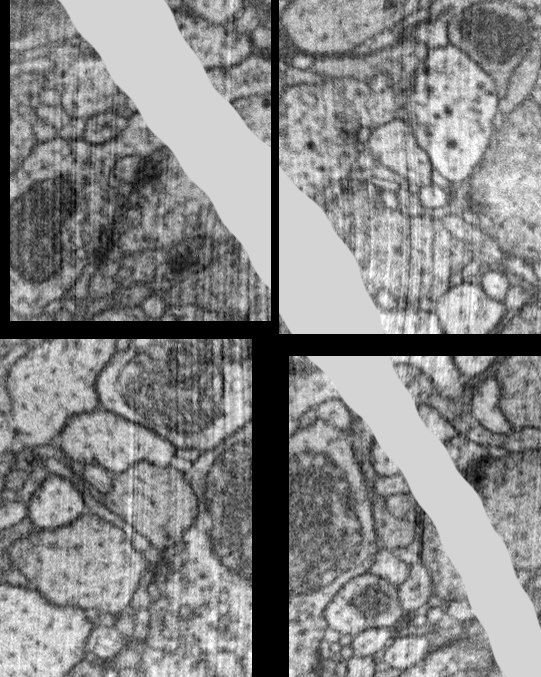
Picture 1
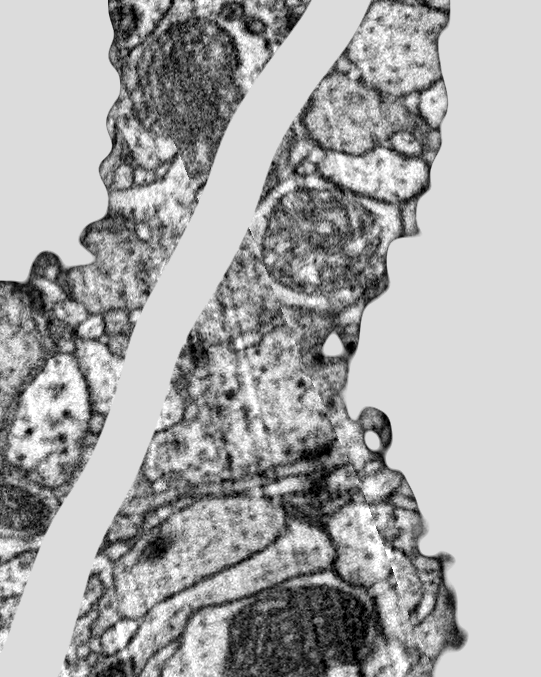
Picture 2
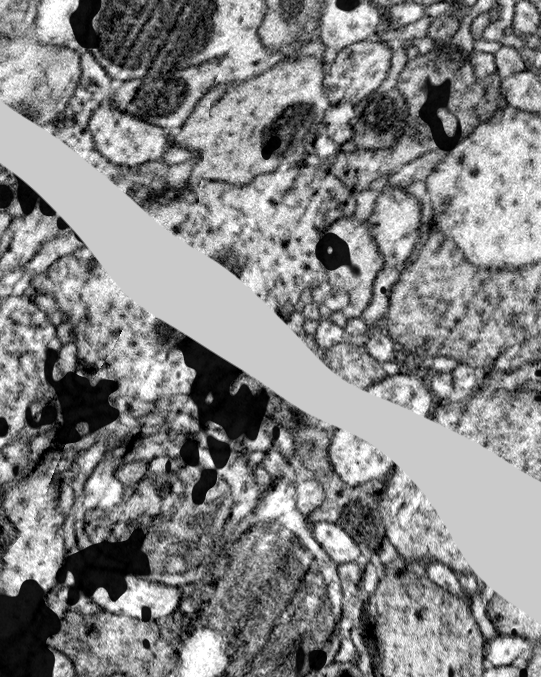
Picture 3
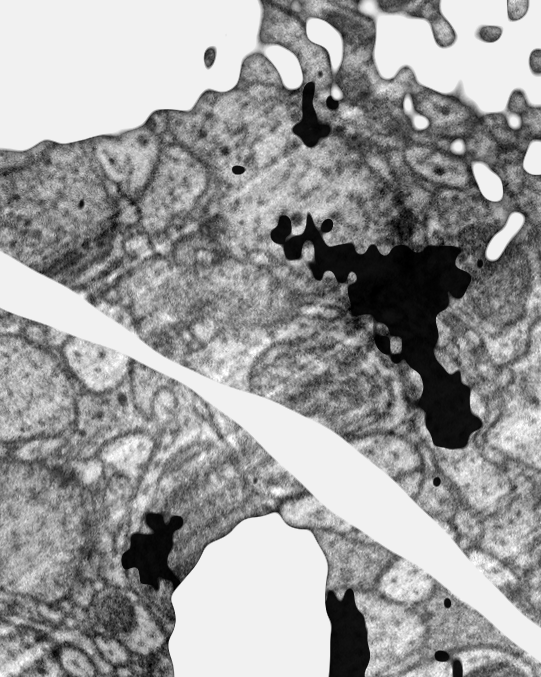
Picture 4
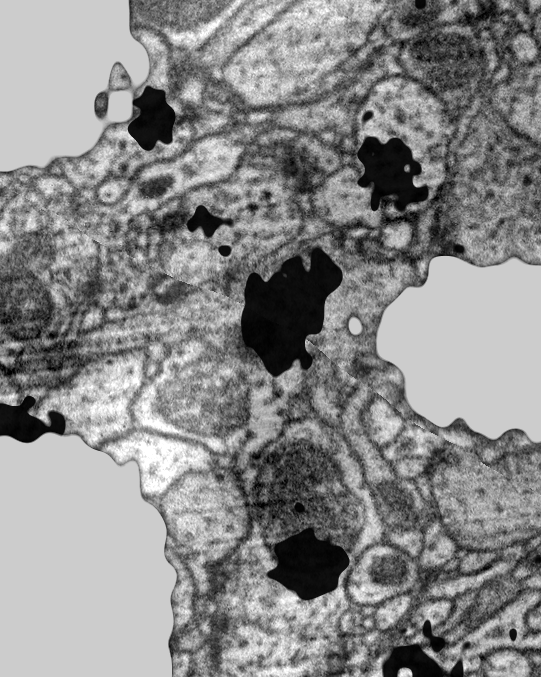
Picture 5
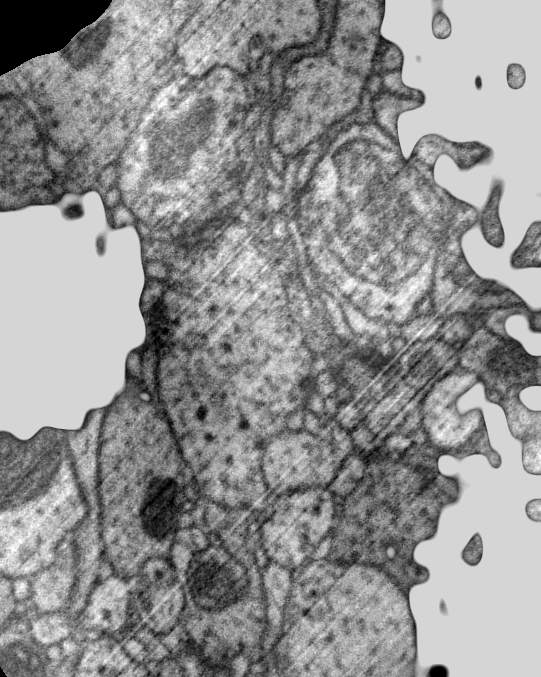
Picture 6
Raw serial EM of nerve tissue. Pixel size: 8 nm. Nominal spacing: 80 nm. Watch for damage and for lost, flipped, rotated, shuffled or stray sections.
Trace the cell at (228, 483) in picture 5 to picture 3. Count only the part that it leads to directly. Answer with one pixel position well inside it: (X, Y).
(102, 644)

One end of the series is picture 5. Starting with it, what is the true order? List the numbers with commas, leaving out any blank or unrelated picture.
5, 1, 2, 4, 6, 3

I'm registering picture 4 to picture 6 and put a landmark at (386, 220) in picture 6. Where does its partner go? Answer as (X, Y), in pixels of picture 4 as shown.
(309, 388)

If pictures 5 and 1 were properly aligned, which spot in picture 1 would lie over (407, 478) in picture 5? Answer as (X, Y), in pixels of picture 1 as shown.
(405, 515)

